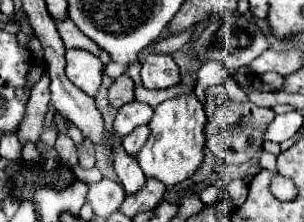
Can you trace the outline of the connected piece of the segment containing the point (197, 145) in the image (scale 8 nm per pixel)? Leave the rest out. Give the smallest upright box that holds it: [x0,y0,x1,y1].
[136,94,206,186]

